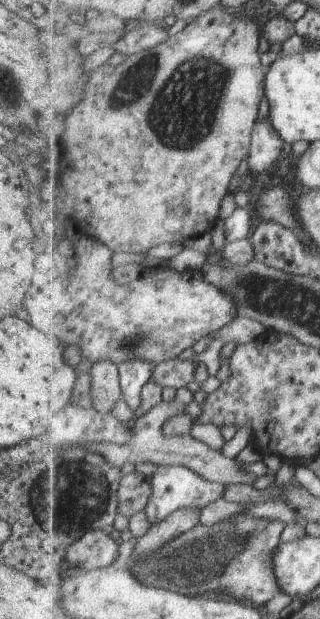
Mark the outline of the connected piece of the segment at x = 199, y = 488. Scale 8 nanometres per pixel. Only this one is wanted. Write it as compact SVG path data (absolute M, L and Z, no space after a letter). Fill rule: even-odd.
M158 465L150 481L152 482L153 492L146 506L145 514L153 526L161 523L162 520L165 520L169 515L173 515L180 508L204 509L208 504L222 500L222 496L225 494L224 484L205 480L193 469L183 465Z

